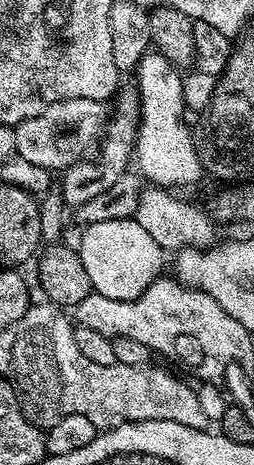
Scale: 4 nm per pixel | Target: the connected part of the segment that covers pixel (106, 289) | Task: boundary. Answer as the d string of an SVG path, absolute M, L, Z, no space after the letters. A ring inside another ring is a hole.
M133 217L129 219L118 219L117 221L97 221L88 223L82 228L83 236L77 242L77 250L81 257L81 265L85 265L85 273L89 273L91 290L96 295L113 297L114 299L135 299L155 279L160 278L163 267L165 250L161 245L153 241L149 233L138 224Z

